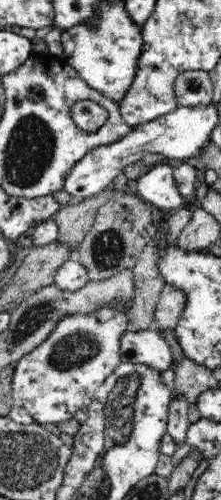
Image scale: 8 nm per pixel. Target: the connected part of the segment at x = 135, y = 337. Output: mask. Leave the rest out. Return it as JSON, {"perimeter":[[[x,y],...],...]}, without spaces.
{"perimeter":[[[154,328],[142,331],[128,329],[120,337],[120,358],[124,363],[144,364],[160,372],[170,369],[172,365],[176,365],[172,358],[172,351],[164,340],[164,336]]]}

